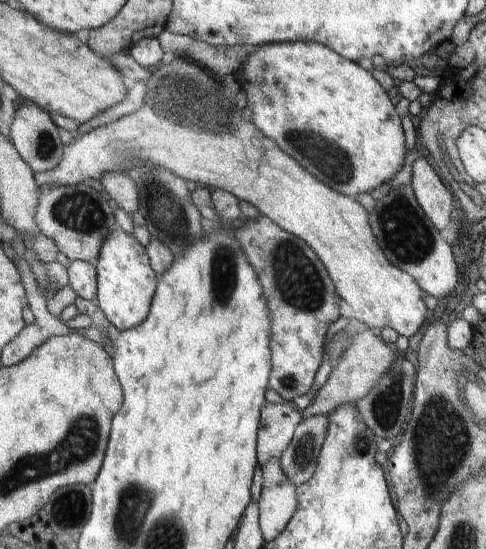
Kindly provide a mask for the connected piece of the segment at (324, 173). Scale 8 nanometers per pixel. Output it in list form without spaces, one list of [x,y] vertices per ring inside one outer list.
[[[315,42],[247,45],[246,50],[248,58],[244,67],[234,77],[246,92],[248,117],[279,149],[323,185],[353,198],[354,195],[369,194],[399,171],[406,155],[400,118],[373,74]]]

